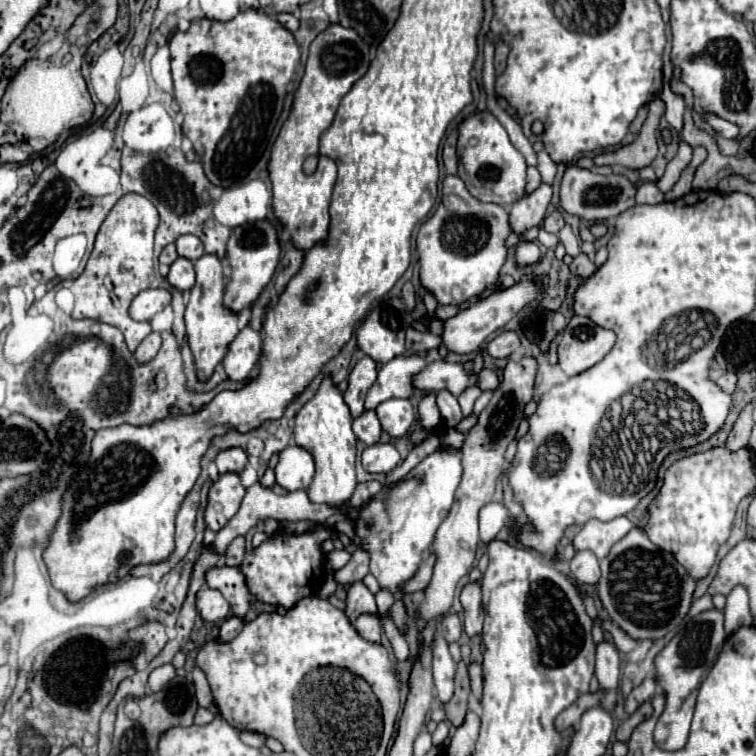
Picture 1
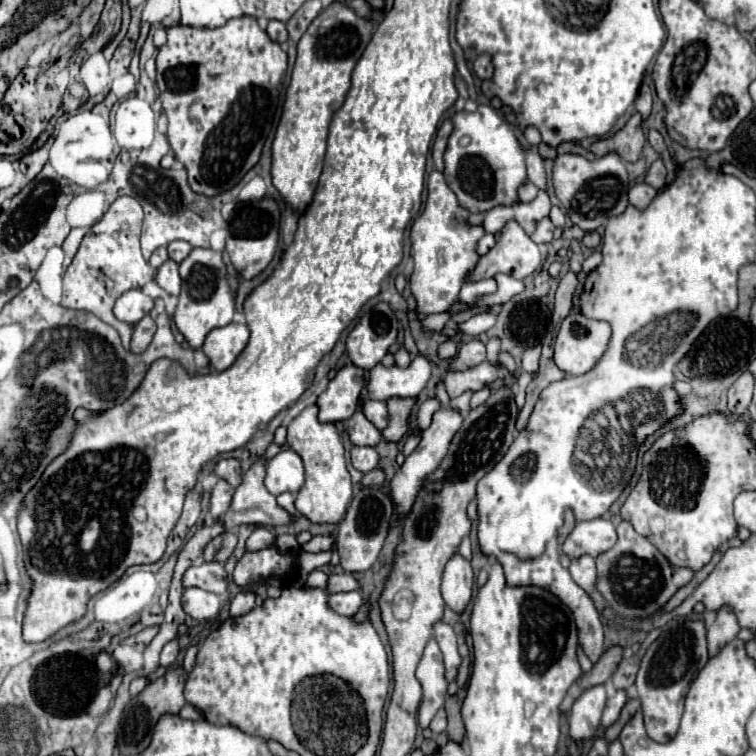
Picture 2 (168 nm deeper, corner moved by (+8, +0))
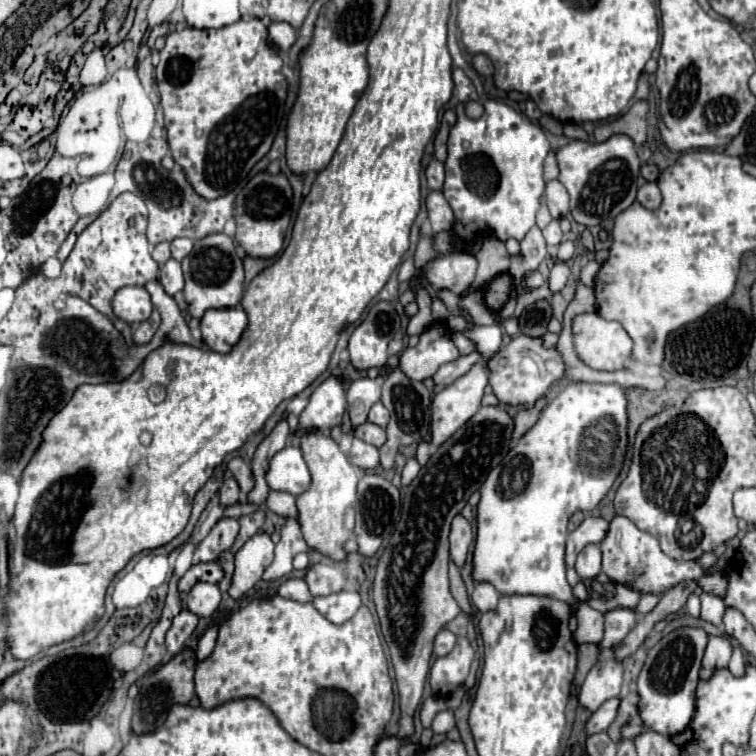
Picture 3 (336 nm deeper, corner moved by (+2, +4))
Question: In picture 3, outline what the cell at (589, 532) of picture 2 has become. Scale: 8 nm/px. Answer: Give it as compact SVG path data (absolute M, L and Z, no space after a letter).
M587 517L573 533L569 533L567 537L567 553L565 553L565 565L573 567L575 565L575 557L577 553L589 545L589 543L601 543L605 529L607 529L607 521L601 517Z

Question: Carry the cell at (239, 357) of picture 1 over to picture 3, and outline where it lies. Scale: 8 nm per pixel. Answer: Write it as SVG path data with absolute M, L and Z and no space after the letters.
M241 307L207 309L201 317L201 335L209 349L229 353L247 327L247 315Z

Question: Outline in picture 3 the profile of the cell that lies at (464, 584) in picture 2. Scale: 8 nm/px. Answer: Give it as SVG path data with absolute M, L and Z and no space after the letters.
M455 515L453 523L451 523L449 541L451 541L451 559L455 561L457 567L461 567L467 559L467 551L469 551L469 545L473 541L471 523L463 515Z

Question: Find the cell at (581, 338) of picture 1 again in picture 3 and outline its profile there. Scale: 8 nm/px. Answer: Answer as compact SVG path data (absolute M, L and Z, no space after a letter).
M597 313L579 315L573 319L573 337L575 337L575 351L579 359L597 371L617 371L625 369L631 359L633 341L627 335L627 331L617 321L607 321L599 317Z

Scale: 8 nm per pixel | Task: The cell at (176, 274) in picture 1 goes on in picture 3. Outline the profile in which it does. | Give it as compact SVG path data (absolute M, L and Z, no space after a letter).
M169 259L159 273L159 283L163 285L165 293L169 293L171 297L179 291L183 291L183 271L181 271L181 263L175 259Z

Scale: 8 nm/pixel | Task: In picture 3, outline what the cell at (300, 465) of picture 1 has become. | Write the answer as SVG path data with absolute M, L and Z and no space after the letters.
M289 445L277 451L267 469L267 483L275 491L287 491L291 495L301 495L311 485L311 475L301 449Z

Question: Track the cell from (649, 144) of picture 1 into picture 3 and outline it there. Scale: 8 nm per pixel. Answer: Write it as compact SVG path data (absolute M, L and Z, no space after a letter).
M635 101L625 115L617 117L609 123L597 125L593 137L597 141L605 141L611 135L623 133L623 135L629 135L637 145L641 145L647 139L647 111L649 111L647 101Z

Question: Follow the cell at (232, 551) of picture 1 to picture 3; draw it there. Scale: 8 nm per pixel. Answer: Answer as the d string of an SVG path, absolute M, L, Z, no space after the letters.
M231 517L219 519L213 525L213 529L209 531L209 535L197 545L195 555L193 555L193 563L215 561L227 547L231 547L237 533L239 533L239 521L237 519L231 519Z

